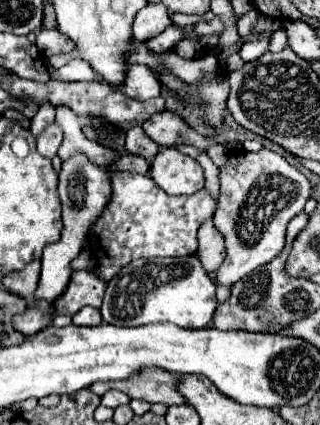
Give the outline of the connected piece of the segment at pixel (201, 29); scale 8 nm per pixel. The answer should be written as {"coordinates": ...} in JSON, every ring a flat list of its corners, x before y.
{"coordinates":[[213,16,209,20,201,20,195,24,195,34,197,36,213,36,213,34,221,34,225,30,225,24,219,16]]}

